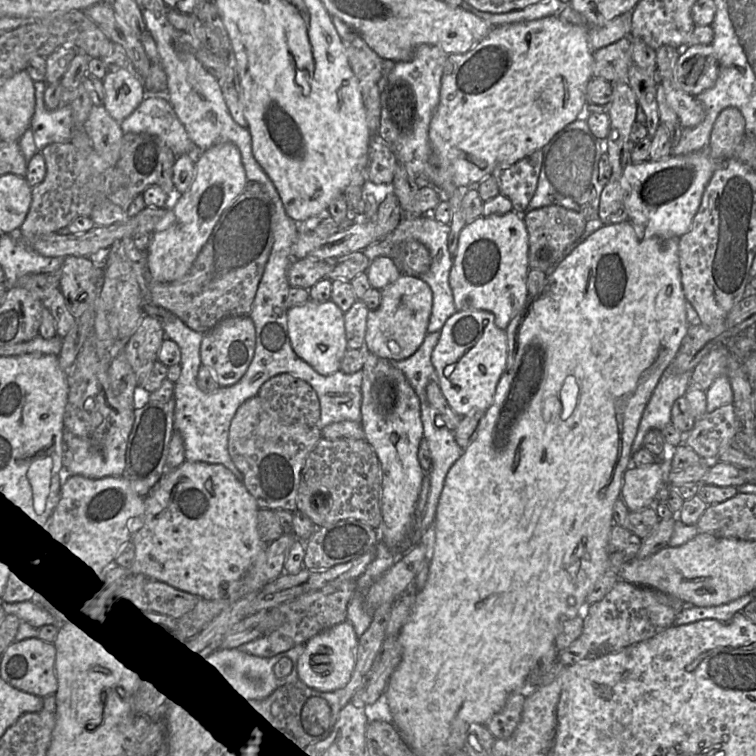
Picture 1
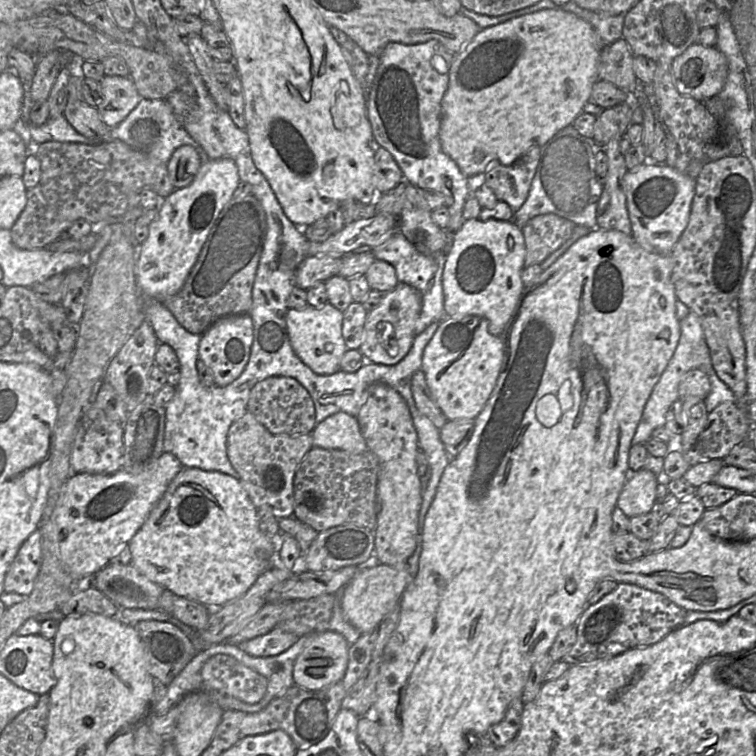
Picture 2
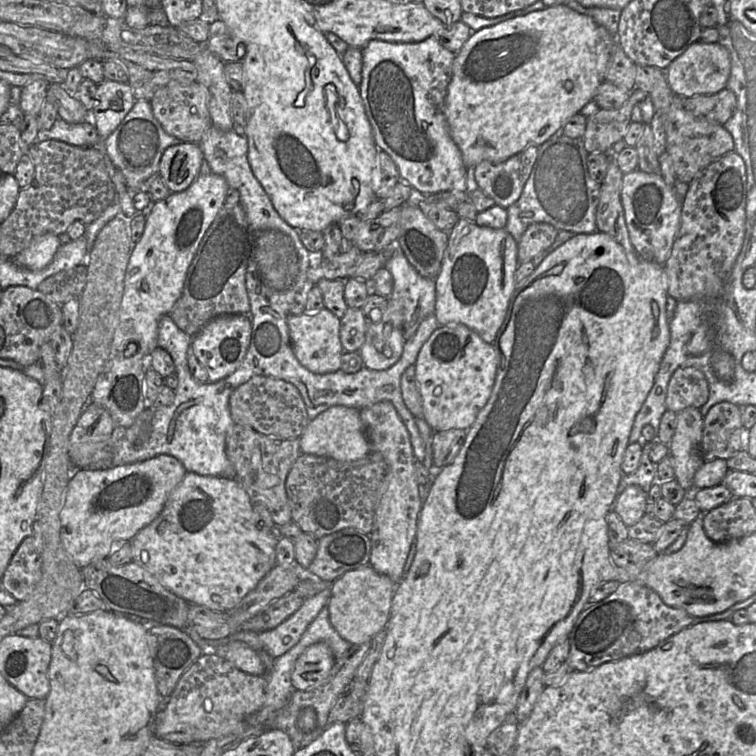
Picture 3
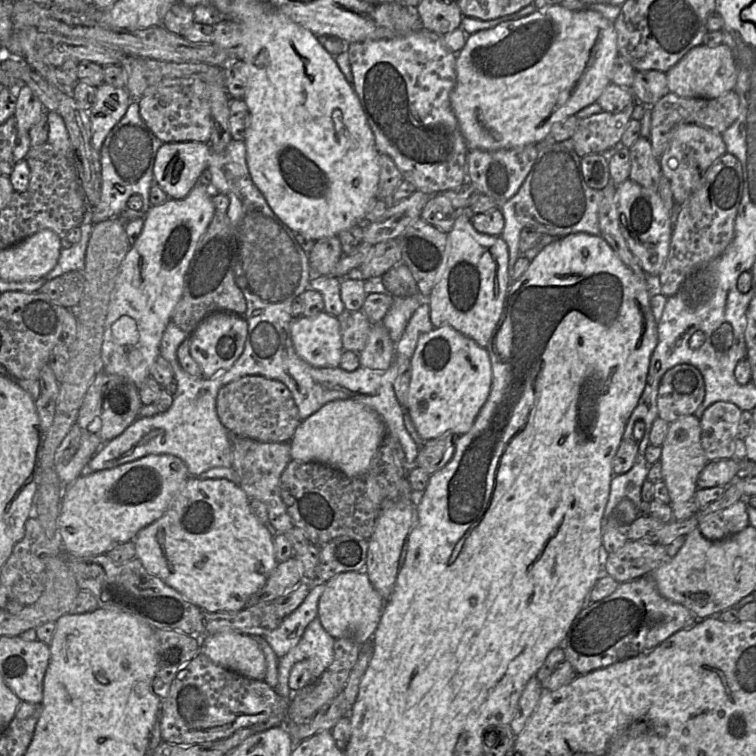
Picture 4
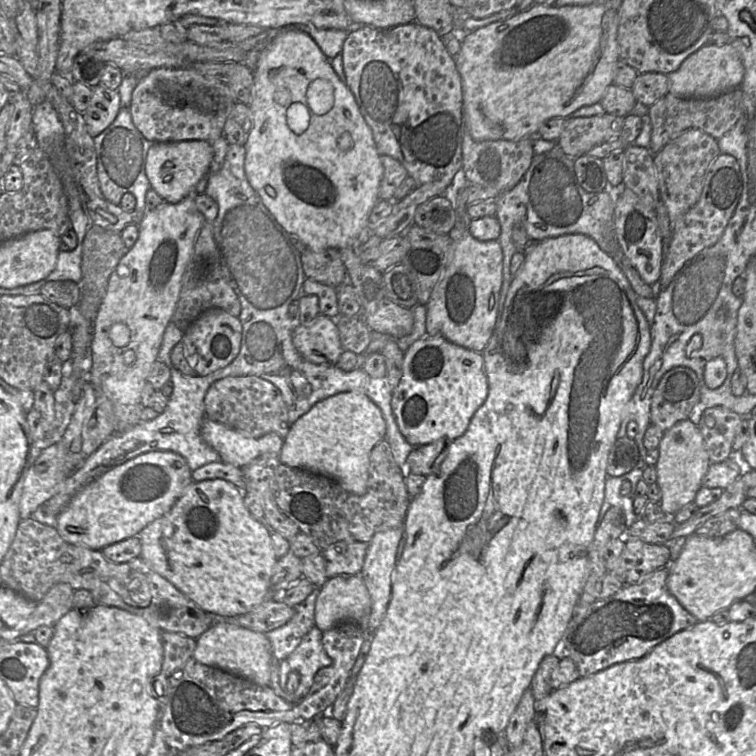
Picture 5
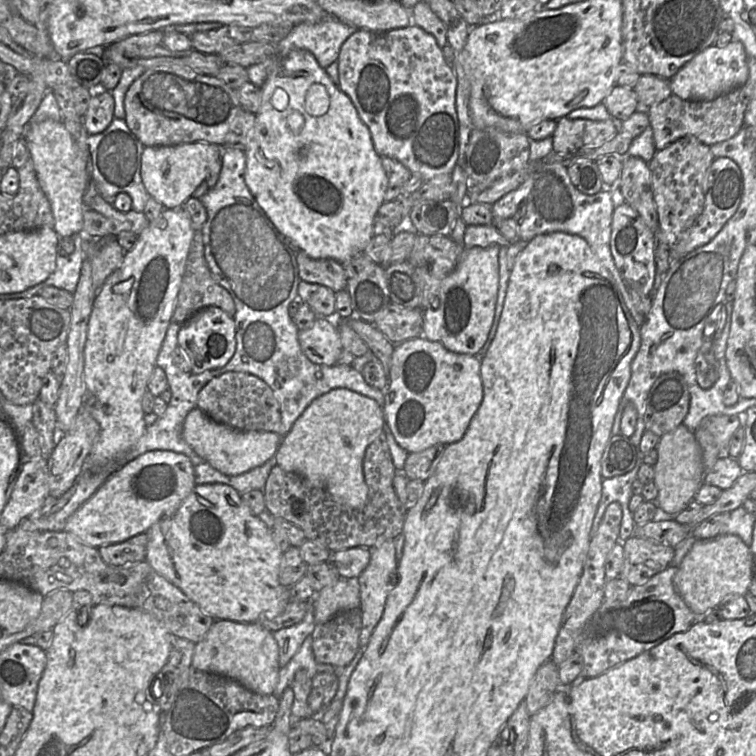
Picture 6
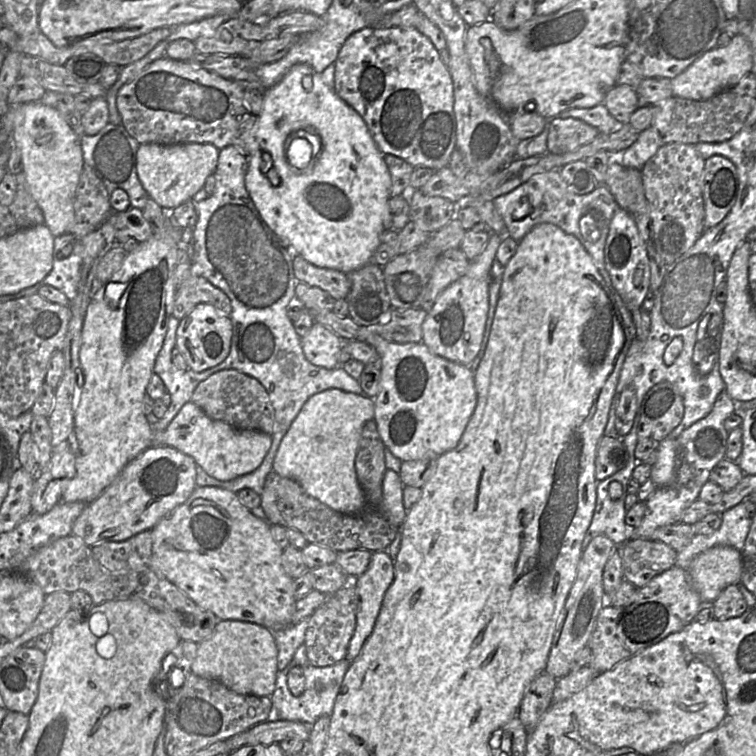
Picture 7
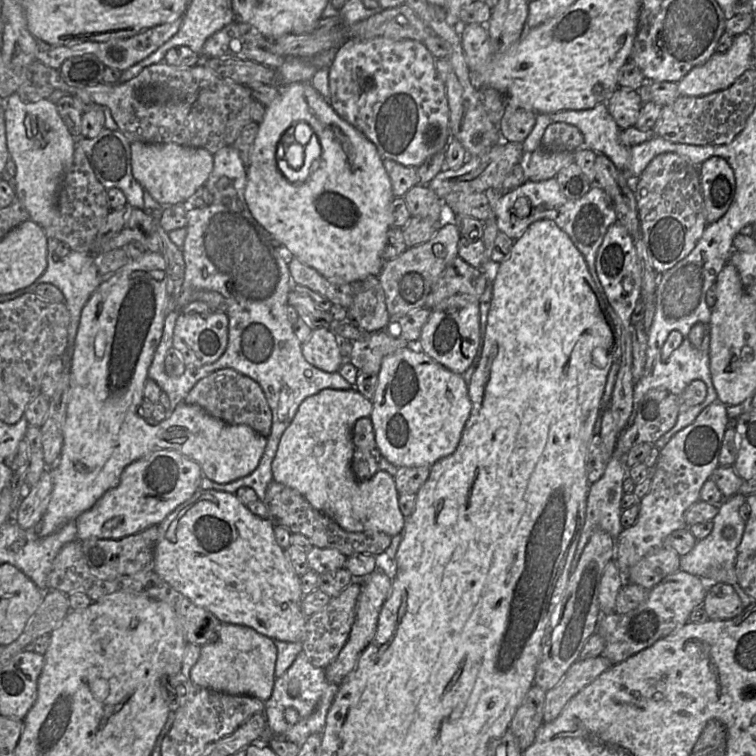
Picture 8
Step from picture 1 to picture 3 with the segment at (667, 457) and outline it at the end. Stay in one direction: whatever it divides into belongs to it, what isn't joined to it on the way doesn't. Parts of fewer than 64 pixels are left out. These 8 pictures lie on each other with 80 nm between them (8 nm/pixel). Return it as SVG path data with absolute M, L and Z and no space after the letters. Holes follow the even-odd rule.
M627 486L613 504L615 511L623 523L629 527L638 522L646 514L649 497L640 486Z

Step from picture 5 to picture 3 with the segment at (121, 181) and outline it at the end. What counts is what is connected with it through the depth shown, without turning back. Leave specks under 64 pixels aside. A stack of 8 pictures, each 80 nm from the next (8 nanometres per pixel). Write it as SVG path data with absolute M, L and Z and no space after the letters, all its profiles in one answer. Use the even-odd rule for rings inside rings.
M136 100L130 112L126 115L124 120L118 125L118 127L111 132L108 138L104 142L105 151L110 158L113 165L123 174L126 182L126 191L116 196L114 201L102 212L102 214L93 222L86 225L85 237L87 240L87 258L88 254L94 244L94 241L99 231L113 218L122 217L125 219L132 219L138 211L135 209L133 204L133 198L137 192L143 191L148 192L148 186L150 184L150 178L159 174L159 164L164 151L182 141L178 138L169 135L162 128L159 121L154 117L152 107L147 100Z

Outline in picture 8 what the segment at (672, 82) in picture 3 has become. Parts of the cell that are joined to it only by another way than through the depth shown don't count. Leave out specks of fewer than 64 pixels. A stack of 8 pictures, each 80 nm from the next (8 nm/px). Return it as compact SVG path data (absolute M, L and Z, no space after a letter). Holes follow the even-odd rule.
M750 32L734 37L730 49L724 53L714 53L704 64L694 67L678 83L680 96L701 97L730 87L749 67L753 66L754 42Z

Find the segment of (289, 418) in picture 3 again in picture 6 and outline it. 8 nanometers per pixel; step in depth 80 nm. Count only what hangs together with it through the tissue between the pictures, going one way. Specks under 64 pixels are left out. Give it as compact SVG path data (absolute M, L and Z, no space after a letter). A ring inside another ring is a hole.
M230 371L212 378L199 391L197 406L215 422L239 431L280 433L279 403L272 389L252 374Z

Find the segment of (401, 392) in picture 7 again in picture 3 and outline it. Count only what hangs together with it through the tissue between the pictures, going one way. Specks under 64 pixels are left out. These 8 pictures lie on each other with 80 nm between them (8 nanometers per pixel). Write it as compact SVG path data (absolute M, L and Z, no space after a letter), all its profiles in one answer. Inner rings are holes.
M450 323L439 326L432 333L421 347L414 366L423 400L423 418L432 430L468 430L491 395L499 366L499 354L494 344L485 342L474 330L460 323Z

